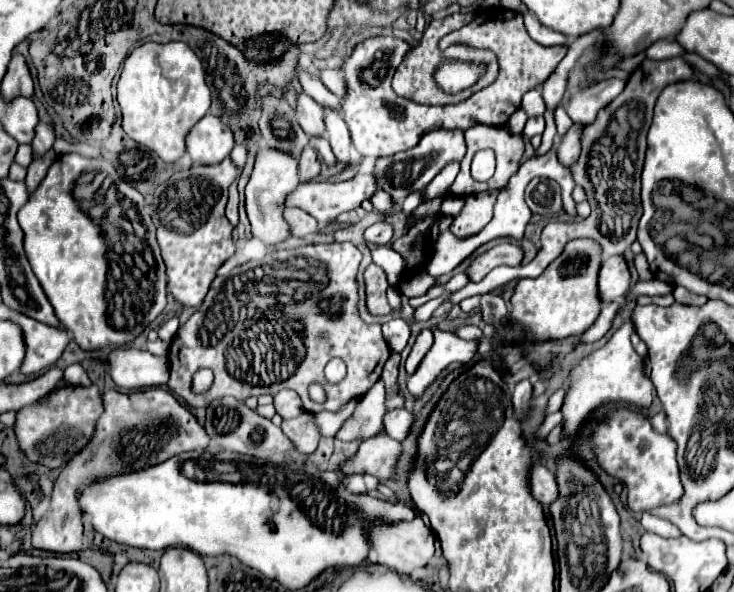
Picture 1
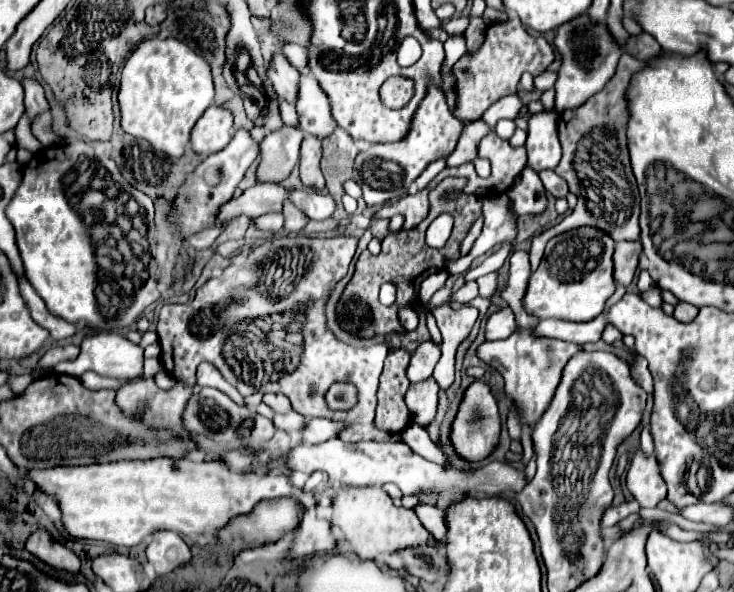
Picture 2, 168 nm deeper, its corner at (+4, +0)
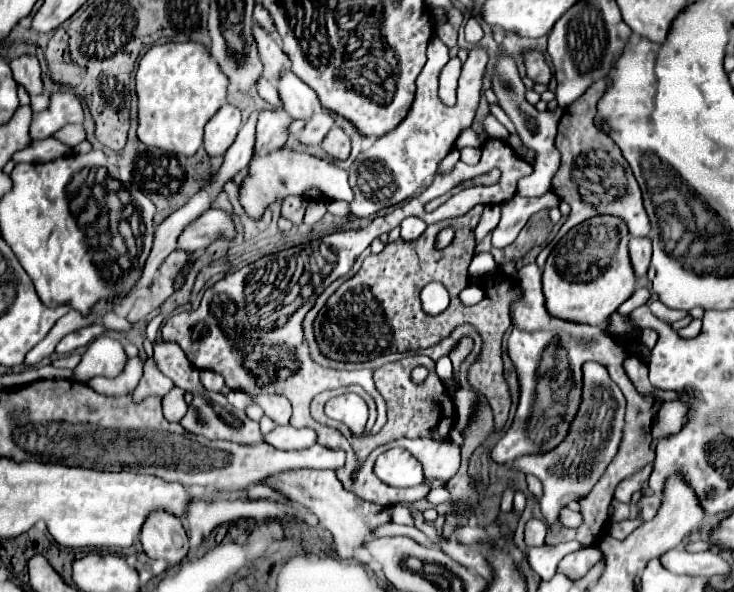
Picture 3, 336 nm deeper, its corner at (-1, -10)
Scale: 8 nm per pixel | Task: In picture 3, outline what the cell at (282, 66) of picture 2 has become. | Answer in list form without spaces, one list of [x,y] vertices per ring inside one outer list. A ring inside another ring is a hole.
[[[253,23],[253,35],[255,35],[265,77],[269,77],[269,81],[277,79],[277,71],[281,71],[281,67],[289,67],[289,57],[283,53],[279,41],[257,23]]]

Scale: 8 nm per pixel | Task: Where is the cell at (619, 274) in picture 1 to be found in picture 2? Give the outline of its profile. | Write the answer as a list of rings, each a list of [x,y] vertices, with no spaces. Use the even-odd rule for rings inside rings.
[[[622,241],[614,247],[614,281],[628,287],[638,267],[638,257],[642,253],[640,241]]]

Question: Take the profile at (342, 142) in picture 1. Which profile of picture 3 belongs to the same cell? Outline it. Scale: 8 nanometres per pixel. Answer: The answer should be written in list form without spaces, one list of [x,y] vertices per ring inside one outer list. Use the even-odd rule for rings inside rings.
[[[291,69],[283,71],[277,81],[277,91],[283,103],[283,109],[289,111],[293,119],[309,119],[317,103],[317,93],[305,85]]]

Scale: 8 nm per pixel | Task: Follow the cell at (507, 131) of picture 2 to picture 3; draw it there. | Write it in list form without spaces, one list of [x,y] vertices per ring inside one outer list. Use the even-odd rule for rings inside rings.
[[[485,115],[485,119],[483,119],[483,129],[485,129],[485,133],[487,133],[489,137],[493,137],[493,139],[501,139],[501,141],[507,141],[507,139],[509,139],[509,131],[507,131],[493,115]]]

